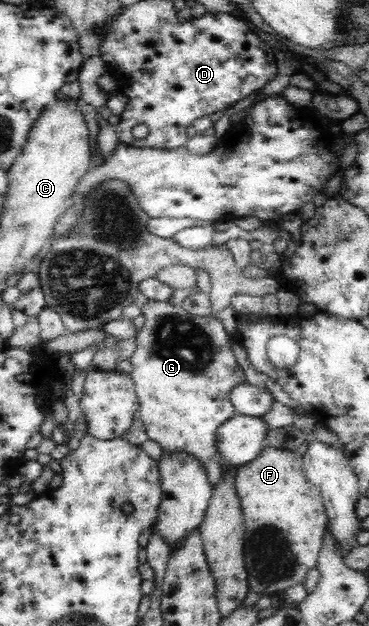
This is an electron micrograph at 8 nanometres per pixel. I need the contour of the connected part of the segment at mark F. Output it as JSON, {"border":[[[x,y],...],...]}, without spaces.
{"border":[[[266,447],[254,461],[238,467],[234,486],[245,523],[249,591],[271,597],[303,583],[306,573],[317,567],[328,527],[319,487],[306,480],[303,456],[294,451]]]}

